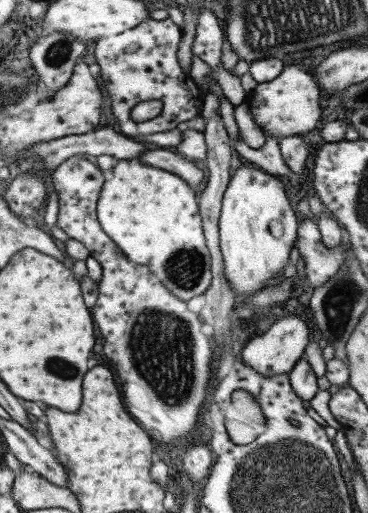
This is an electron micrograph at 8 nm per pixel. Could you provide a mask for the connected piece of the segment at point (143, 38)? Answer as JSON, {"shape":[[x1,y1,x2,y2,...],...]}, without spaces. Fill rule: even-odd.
{"shape":[[170,17,164,20,150,18,140,22,138,26,121,32,119,35,99,38,96,41,94,56,102,70,102,80,106,82,106,88,111,95,111,107,114,116,117,118,121,126,121,132,123,132,124,135,136,138,139,134,149,135,154,134,154,132,162,132,162,124,172,122,172,116,174,116,174,122,184,122,184,120,188,122,197,116,197,112,193,116,190,116,192,106,198,108,197,104,200,100,194,91,196,84,190,74,182,70,179,58,177,57,183,33,182,29,178,27],[142,100,161,100,163,107,160,114,156,117,146,122,138,123,130,117,130,112,132,108,134,108,138,102,142,102]]}

